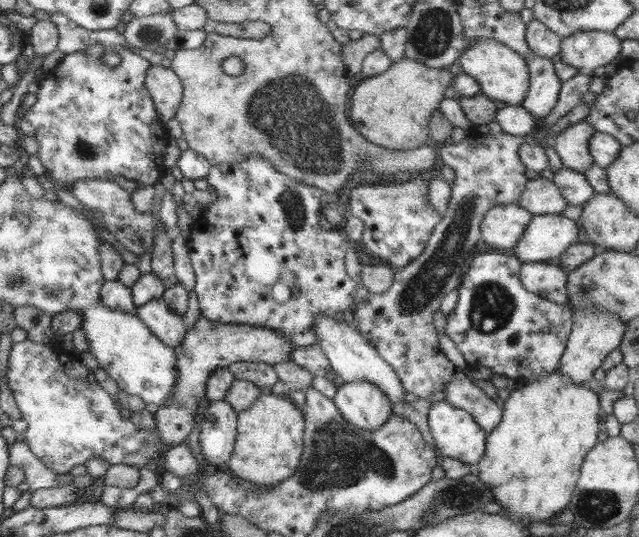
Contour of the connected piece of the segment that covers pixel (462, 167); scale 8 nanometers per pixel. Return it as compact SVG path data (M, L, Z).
M581 101L563 117L559 117L555 124L547 127L545 133L537 133L535 137L528 134L513 136L505 132L495 120L485 125L473 125L467 137L459 144L451 141L445 143L438 155L443 164L447 164L455 170L456 176L455 181L451 184L451 197L444 216L433 229L425 250L407 266L395 269L391 288L382 293L369 294L365 300L356 302L356 308L353 310L354 321L351 326L355 327L357 332L361 333L374 346L383 361L390 364L407 393L413 393L419 399L423 399L444 391L446 402L454 408L469 412L475 423L479 424L479 427L486 434L493 432L493 429L501 423L503 410L497 406L495 400L491 399L477 386L475 380L471 380L473 378L466 376L467 370L457 370L454 364L443 354L439 348L438 333L435 330L435 325L433 325L433 314L440 310L442 298L461 284L465 260L470 261L475 251L475 245L481 240L480 228L485 213L490 208L500 204L517 203L523 190L525 190L528 179L525 175L526 166L521 162L518 155L519 148L526 143L541 145L542 143L552 142L553 138L559 132L563 132L564 128L583 121L583 118L591 112L591 108L593 108L593 103L586 104Z

